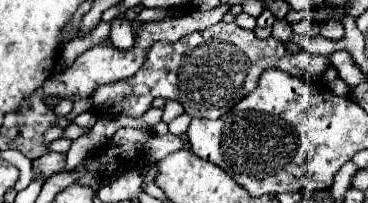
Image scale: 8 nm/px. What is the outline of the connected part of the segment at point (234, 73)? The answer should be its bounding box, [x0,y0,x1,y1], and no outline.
[93,22,329,120]

